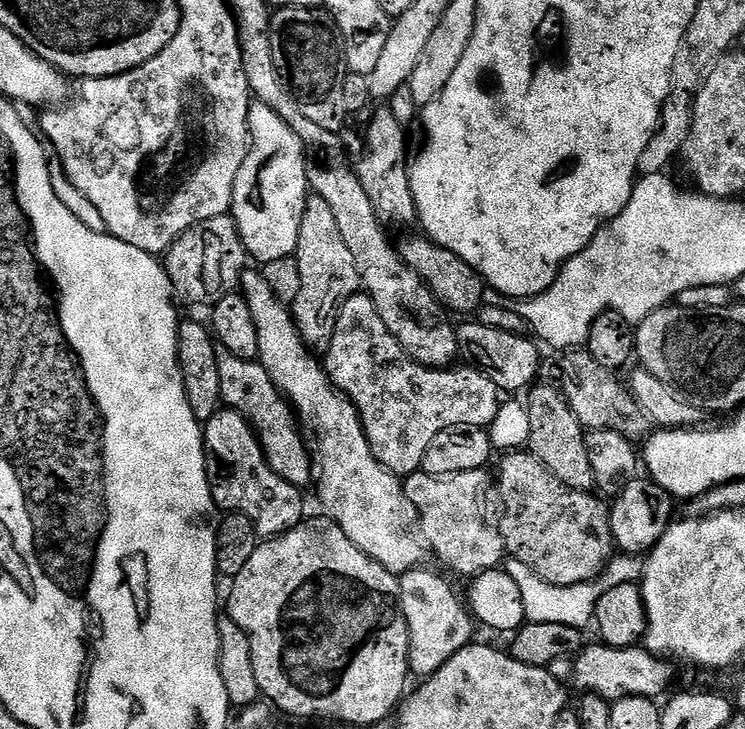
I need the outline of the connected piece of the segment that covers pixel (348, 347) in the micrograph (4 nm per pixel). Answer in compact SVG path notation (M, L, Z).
M342 316L335 321L328 354L322 360L324 373L360 413L366 438L372 443L372 452L380 459L382 467L389 468L397 477L407 477L410 470L419 469L423 465L424 452L430 446L430 442L434 442L434 438L438 438L443 432L468 430L464 428L487 429L492 425L501 401L496 400L498 389L487 375L483 376L480 372L471 372L468 368L456 366L451 370L421 371L420 385L412 384L411 378L402 369L384 364L383 358L376 353L376 340L368 329L366 317Z

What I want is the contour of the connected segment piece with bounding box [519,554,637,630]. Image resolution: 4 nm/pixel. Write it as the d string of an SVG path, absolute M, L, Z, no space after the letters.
M627 554L617 555L618 558L608 561L603 565L599 576L593 580L587 580L585 583L579 583L572 587L545 587L537 581L530 582L521 579L519 581L520 591L522 593L522 609L525 617L535 624L546 624L552 627L563 627L569 630L584 626L591 621L591 614L596 609L598 598L602 594L608 594L610 590L626 584L635 583L632 577L632 564L637 557Z

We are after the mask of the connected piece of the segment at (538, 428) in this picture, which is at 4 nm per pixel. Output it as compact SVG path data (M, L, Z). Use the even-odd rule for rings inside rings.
M559 387L540 388L527 393L526 407L530 414L530 448L544 464L545 469L557 476L559 483L573 493L588 492L594 486L591 460L585 444L585 429L568 407L568 401ZM584 476L584 480L580 480Z

